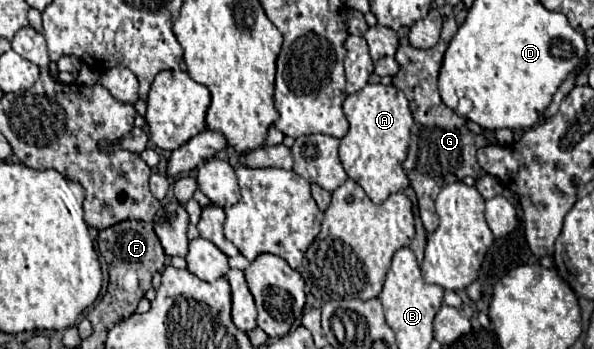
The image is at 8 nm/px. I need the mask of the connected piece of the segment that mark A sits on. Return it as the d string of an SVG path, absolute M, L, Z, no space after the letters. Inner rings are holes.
M367 83L361 91L347 95L343 111L351 127L349 133L341 139L339 159L347 175L365 189L369 199L373 203L383 203L391 193L403 191L409 185L409 179L401 167L407 157L413 127L409 101L395 85Z

